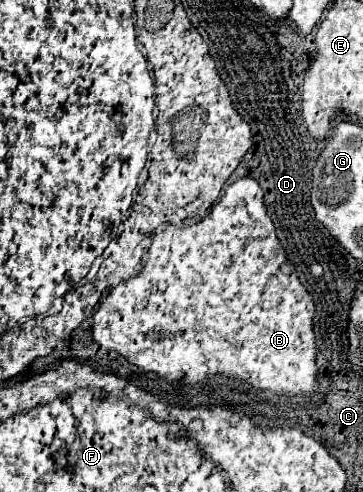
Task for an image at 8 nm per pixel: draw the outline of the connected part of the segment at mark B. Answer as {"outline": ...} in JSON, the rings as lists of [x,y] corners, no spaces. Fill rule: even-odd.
{"outline":[[[255,177],[237,179],[235,183],[231,183],[225,189],[221,199],[209,211],[209,215],[205,215],[203,219],[199,219],[197,223],[191,223],[187,227],[169,225],[167,229],[157,233],[153,237],[153,243],[149,249],[149,259],[147,259],[143,271],[139,275],[127,279],[127,283],[123,281],[121,285],[111,289],[105,297],[101,297],[101,307],[93,315],[93,327],[91,327],[95,343],[99,343],[105,349],[113,349],[113,351],[121,353],[131,363],[139,363],[141,369],[153,371],[159,377],[172,382],[179,380],[185,385],[197,385],[201,381],[207,381],[213,375],[225,375],[231,379],[245,381],[255,389],[271,391],[275,395],[313,395],[317,391],[315,383],[317,383],[317,373],[319,373],[317,361],[315,361],[317,347],[315,347],[315,331],[313,331],[315,301],[313,301],[311,293],[301,285],[301,281],[295,273],[295,267],[287,259],[287,255],[277,239],[277,233],[275,233],[271,215],[267,213],[263,197],[265,197],[265,191],[261,189],[261,185]]]}

